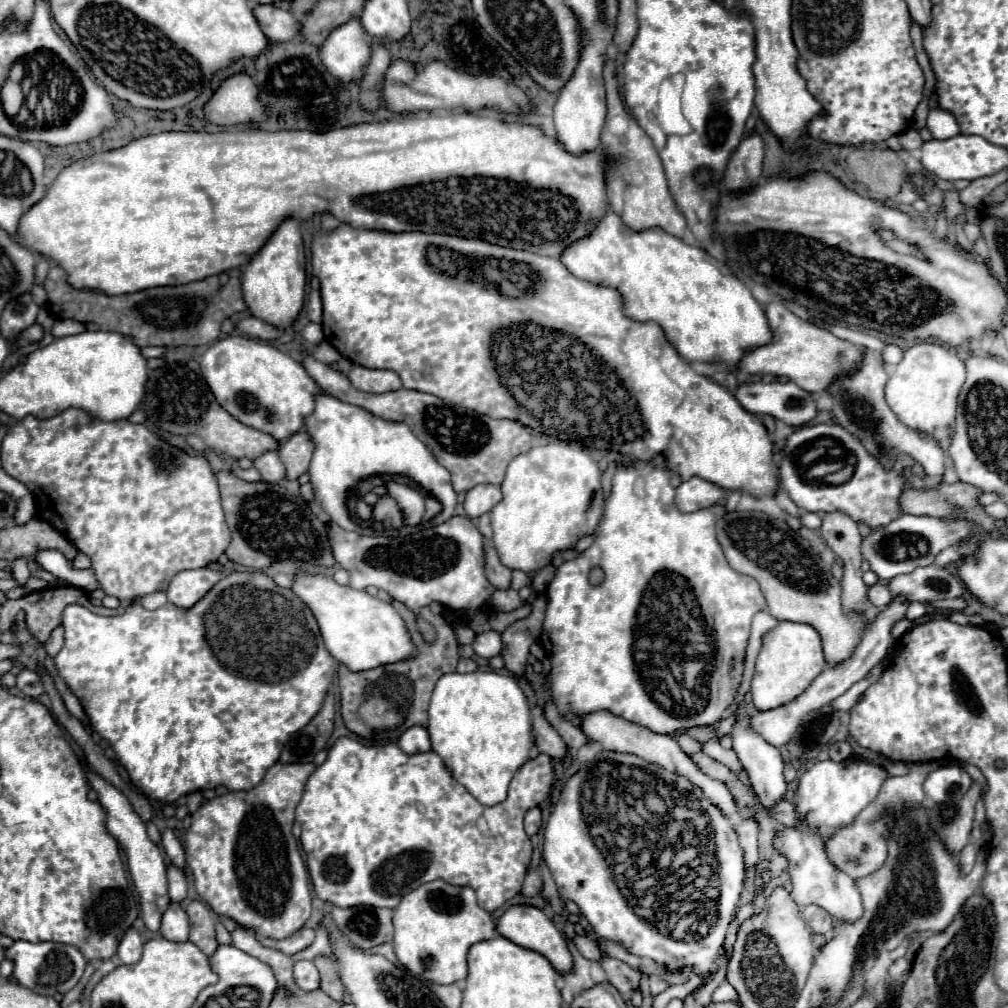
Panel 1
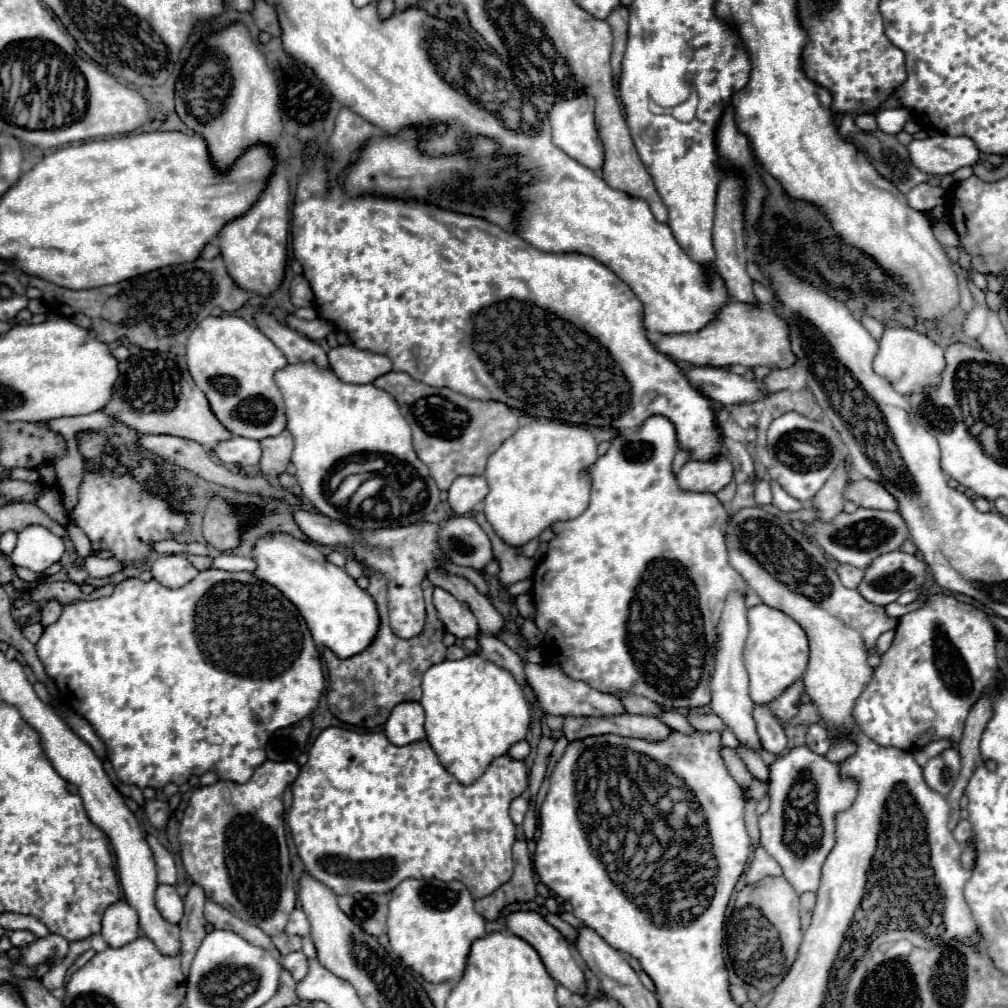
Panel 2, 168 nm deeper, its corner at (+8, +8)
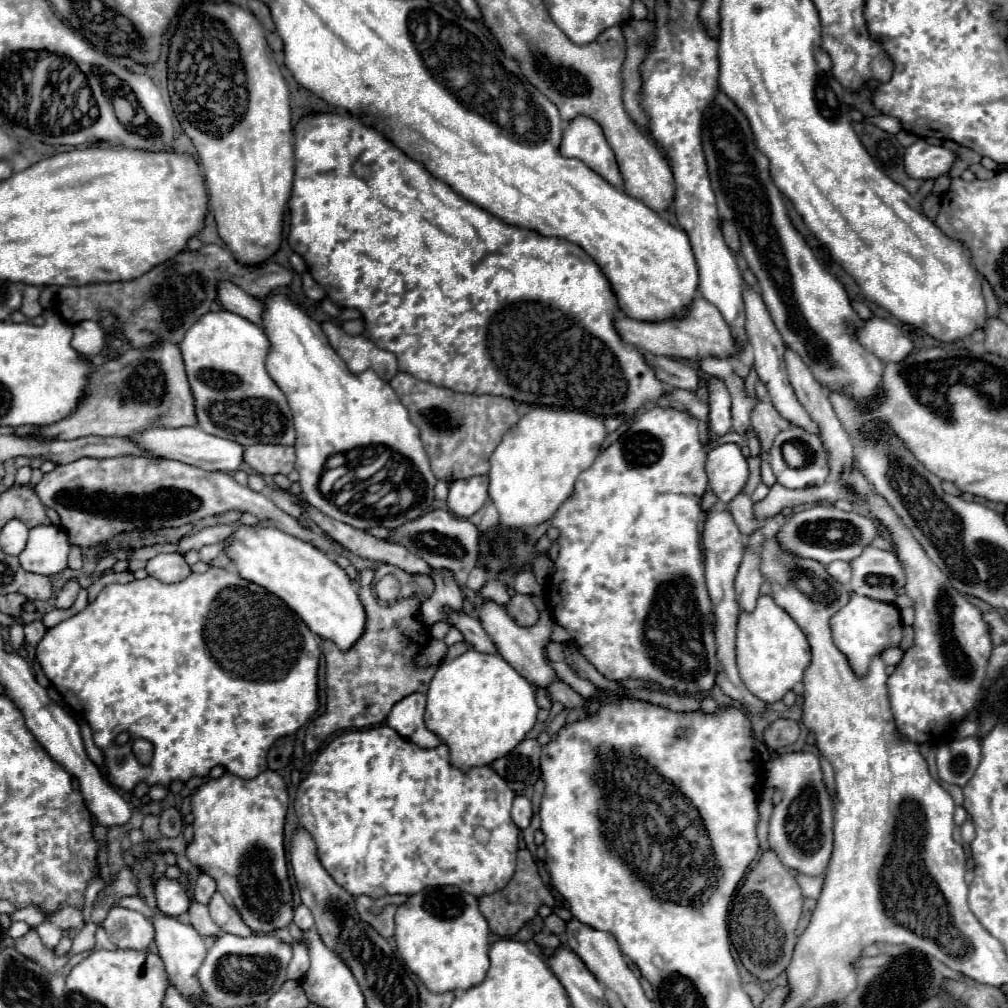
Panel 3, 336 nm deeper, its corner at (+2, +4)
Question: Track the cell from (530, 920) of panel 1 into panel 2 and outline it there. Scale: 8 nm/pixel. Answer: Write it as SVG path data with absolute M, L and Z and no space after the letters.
M517 911L517 913L511 913L507 917L507 927L509 927L509 931L513 935L525 939L539 953L539 957L541 957L547 973L557 983L561 983L565 989L569 989L575 995L585 995L585 987L587 987L585 973L583 973L581 965L573 959L573 953L571 953L571 947L569 947L567 939L555 927L551 927L539 913L533 913L533 911Z

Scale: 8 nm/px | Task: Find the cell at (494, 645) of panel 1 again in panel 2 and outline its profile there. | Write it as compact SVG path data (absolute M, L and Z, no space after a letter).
M435 587L433 593L433 605L437 609L437 617L443 623L447 633L453 633L455 637L475 637L479 627L475 615L463 607L461 601L457 601L451 593L447 593L441 587Z

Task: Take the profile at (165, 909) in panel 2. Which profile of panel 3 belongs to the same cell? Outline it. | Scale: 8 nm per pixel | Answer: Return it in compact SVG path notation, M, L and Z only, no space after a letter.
M161 877L155 883L155 897L157 897L159 911L163 911L169 917L181 917L189 909L189 895L179 885L179 881Z

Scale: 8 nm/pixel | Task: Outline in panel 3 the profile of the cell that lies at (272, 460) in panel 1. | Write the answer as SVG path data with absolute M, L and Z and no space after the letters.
M179 427L179 429L147 429L143 433L133 435L135 443L147 451L151 451L155 457L163 459L175 459L181 463L195 465L205 471L237 471L243 463L243 451L245 447L241 443L231 443L231 439L219 439L211 433L205 433L199 427Z

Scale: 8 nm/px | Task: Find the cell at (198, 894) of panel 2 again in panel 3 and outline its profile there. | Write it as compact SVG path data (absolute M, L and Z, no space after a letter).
M201 873L199 879L197 879L197 883L195 883L195 895L193 895L195 901L207 905L213 893L215 893L215 881L209 875L203 875Z

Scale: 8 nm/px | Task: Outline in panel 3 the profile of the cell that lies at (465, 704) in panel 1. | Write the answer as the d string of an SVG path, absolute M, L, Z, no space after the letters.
M469 649L461 657L445 661L431 679L425 723L427 729L433 731L449 747L449 763L455 769L467 773L471 767L483 767L503 755L509 755L533 729L537 721L537 711L539 707L535 701L535 687L527 683L527 679L523 679L501 655L487 655Z

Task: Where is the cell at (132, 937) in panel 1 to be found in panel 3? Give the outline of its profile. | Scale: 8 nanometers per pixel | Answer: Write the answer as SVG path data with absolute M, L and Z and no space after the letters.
M111 907L101 927L119 949L147 949L155 937L153 925L145 915L123 907Z

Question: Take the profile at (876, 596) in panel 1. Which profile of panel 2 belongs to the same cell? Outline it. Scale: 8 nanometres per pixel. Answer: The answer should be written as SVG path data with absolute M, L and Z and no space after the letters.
M843 563L843 565L837 565L835 571L837 571L837 575L839 575L839 579L841 579L841 583L843 583L845 587L855 589L857 583L861 581L861 569L857 569L857 567L853 567L853 565Z

